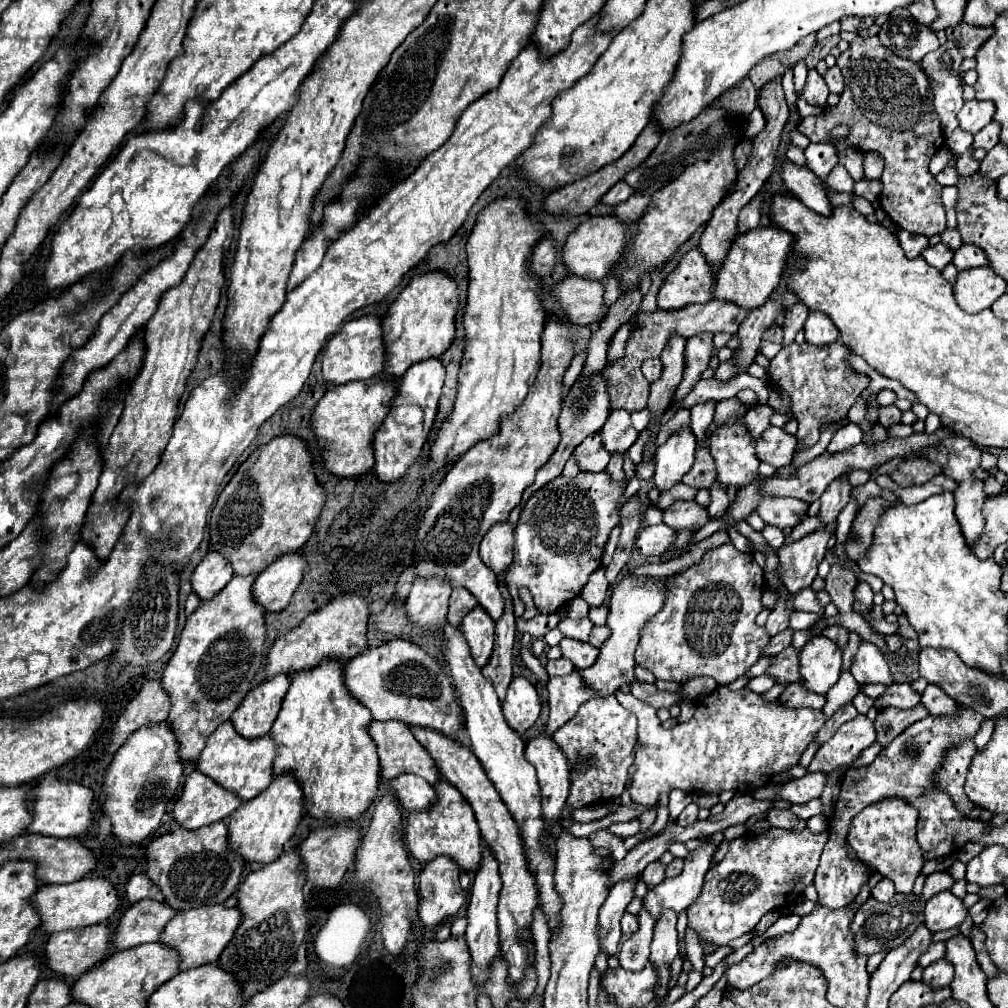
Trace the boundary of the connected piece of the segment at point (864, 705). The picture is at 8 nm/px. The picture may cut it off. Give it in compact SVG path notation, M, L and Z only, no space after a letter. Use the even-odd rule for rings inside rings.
M859 692L857 696L852 700L853 705L857 709L859 714L866 715L868 710L873 706L875 698L869 698L865 696L862 692Z

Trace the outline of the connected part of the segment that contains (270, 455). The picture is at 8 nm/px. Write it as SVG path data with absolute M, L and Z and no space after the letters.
M279 436L259 446L221 492L209 520L209 546L227 556L237 576L257 576L279 556L297 552L307 542L323 506L323 486L317 482L307 442Z

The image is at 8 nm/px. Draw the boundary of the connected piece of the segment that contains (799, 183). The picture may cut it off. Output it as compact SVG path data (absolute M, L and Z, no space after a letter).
M783 160L781 180L787 186L787 190L793 192L807 208L823 216L831 214L833 206L825 194L825 188L821 186L819 178L809 168L797 166L791 160Z

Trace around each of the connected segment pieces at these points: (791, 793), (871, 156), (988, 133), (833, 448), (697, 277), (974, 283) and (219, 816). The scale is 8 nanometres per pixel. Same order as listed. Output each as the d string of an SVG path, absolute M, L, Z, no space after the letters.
M807 772L803 778L797 778L797 780L791 780L787 782L785 786L763 786L759 788L753 796L759 800L765 800L765 798L783 798L783 800L789 800L793 804L803 804L803 802L809 802L813 798L819 798L823 788L825 788L825 782L827 782L827 776L823 776L821 772Z
M865 152L865 160L863 160L863 168L865 168L865 178L879 178L883 172L883 158L879 156L879 152Z
M991 122L991 124L987 124L981 132L975 134L975 142L973 142L973 146L975 146L975 148L991 150L991 148L999 142L999 136L1001 136L1001 128L999 128L999 124Z
M850 422L847 426L840 428L833 435L827 451L831 454L841 452L862 442L863 433L860 427Z
M695 248L683 256L657 294L661 310L679 310L689 304L705 304L713 298L713 268Z
M987 265L959 272L953 294L967 314L977 314L991 308L991 304L1005 292L1005 286L1007 282Z
M193 770L183 784L183 794L173 806L173 818L187 830L197 830L211 822L229 818L241 800L215 784L209 776Z

